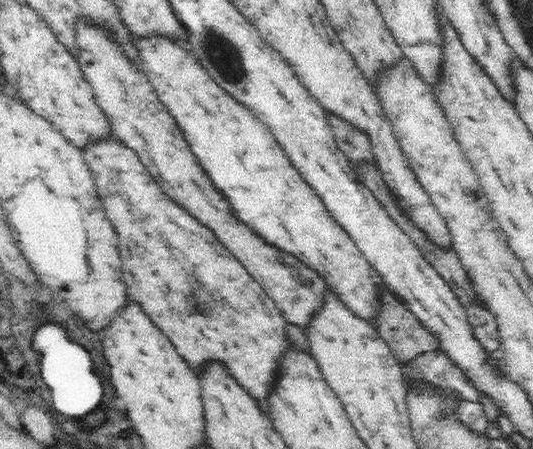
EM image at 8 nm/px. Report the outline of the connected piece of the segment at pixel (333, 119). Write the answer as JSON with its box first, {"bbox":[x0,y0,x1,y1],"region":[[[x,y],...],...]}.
{"bbox":[324,108,380,173],"region":[[[326,108],[324,111],[331,126],[336,146],[339,151],[343,152],[349,165],[358,173],[362,172],[361,167],[363,166],[375,167],[380,171],[374,154],[374,141],[366,129],[358,127]]]}

